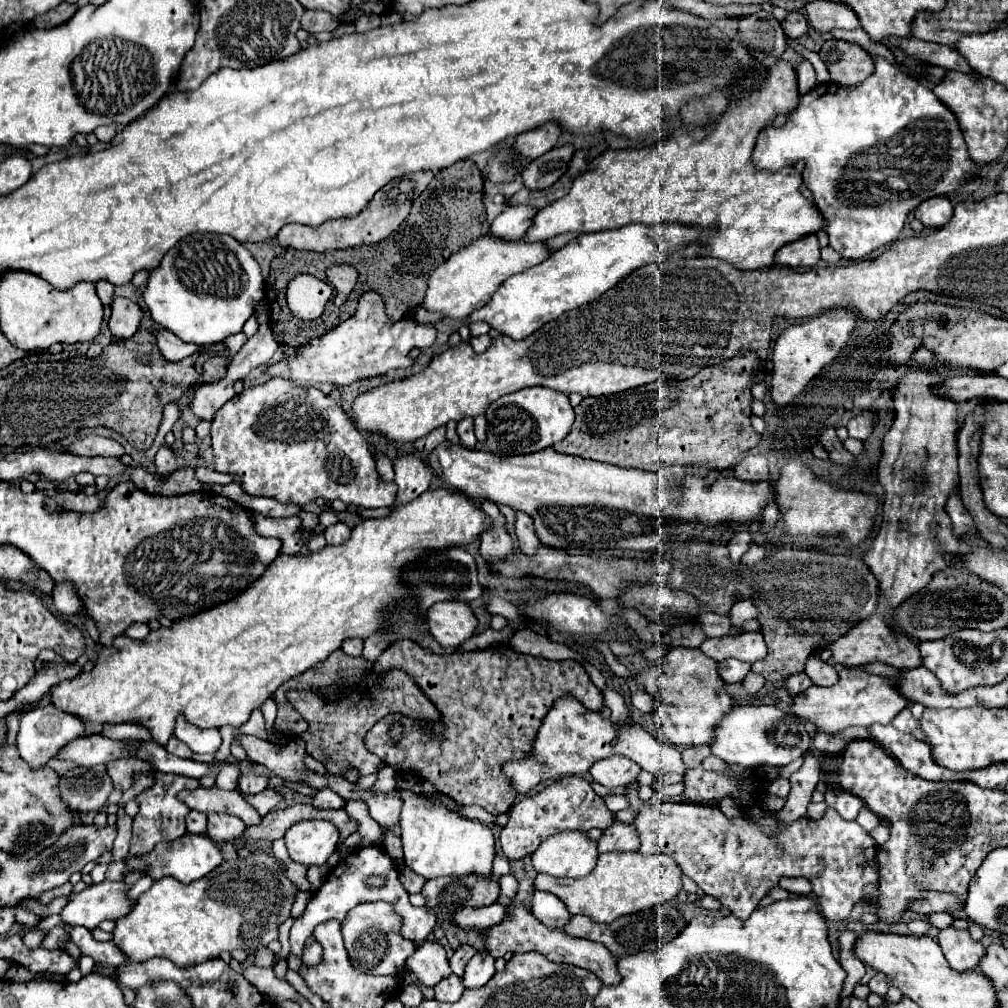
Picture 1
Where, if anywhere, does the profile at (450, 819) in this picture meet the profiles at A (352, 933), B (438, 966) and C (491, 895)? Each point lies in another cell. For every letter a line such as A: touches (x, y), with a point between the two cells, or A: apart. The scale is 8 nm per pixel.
A: apart
B: apart
C: touches (460, 875)

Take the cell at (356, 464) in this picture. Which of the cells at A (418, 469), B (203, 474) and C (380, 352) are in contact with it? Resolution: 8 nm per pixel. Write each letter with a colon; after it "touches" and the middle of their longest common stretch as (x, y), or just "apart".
A: touches (396, 492)
B: touches (224, 473)
C: touches (295, 381)

